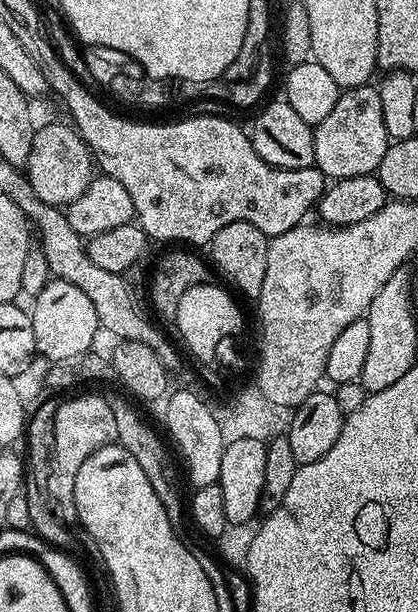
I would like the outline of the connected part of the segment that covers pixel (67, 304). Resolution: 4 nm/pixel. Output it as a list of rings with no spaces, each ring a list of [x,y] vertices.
[[[50,279],[37,297],[32,298],[31,316],[35,327],[35,347],[42,358],[46,357],[46,362],[71,359],[94,348],[93,340],[99,334],[95,306],[73,283]]]

